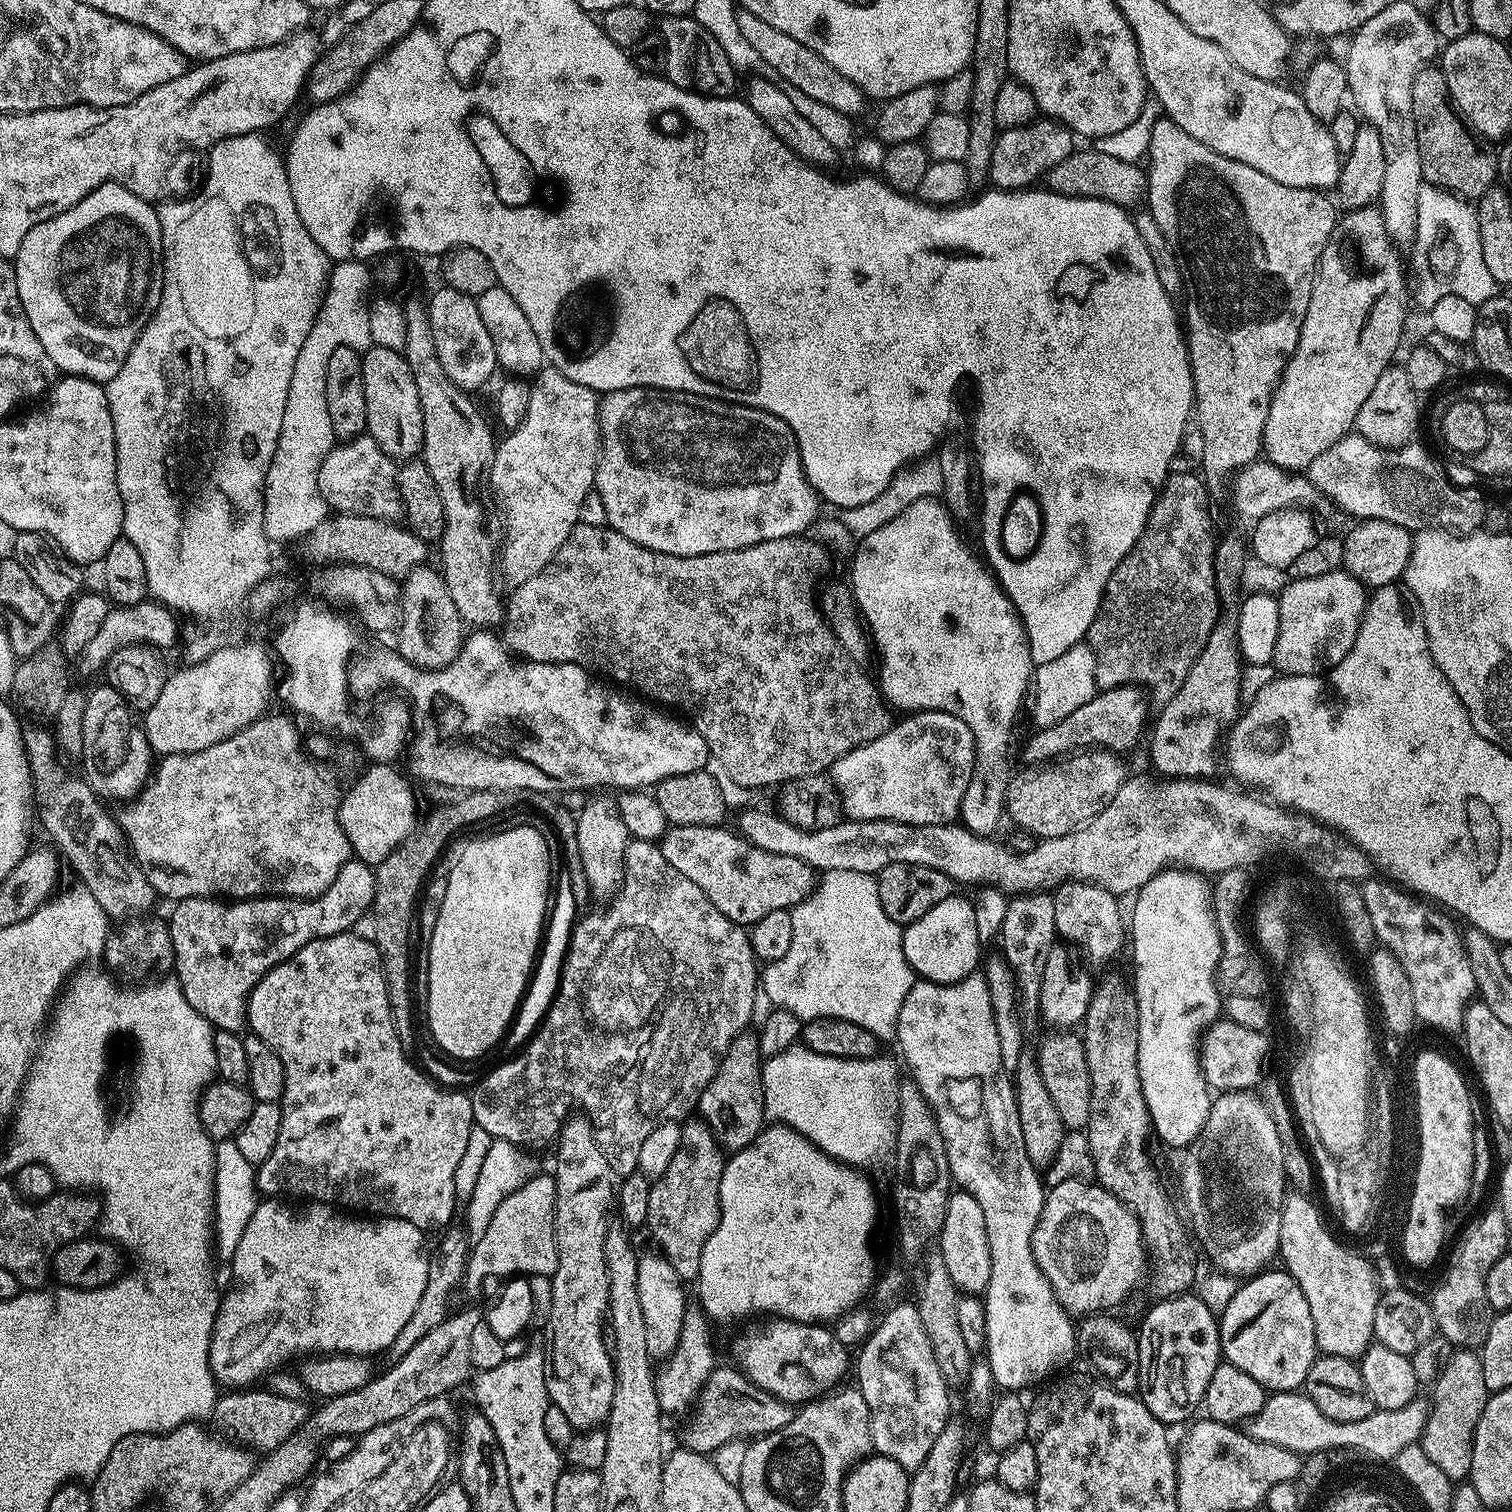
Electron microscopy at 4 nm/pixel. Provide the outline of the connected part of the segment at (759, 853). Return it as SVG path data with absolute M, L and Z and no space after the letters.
M674 826L658 844L666 862L670 862L674 870L686 874L686 878L690 878L690 882L694 882L694 886L698 886L698 890L702 890L702 894L706 894L706 898L710 898L710 902L714 902L714 906L726 914L726 918L741 926L751 926L766 918L766 914L772 910L791 910L812 895L818 884L818 876L806 862L786 857L785 854L768 853L735 831L727 832L726 829L724 826Z

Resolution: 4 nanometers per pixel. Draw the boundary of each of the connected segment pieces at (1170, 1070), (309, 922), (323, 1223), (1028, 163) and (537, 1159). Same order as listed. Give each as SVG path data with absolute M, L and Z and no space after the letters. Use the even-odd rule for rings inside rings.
M1165 870L1155 876L1146 886L1141 888L1135 897L1136 905L1130 912L1130 952L1132 948L1132 960L1136 963L1136 998L1134 994L1134 1013L1136 1017L1136 1033L1140 1041L1138 1042L1138 1074L1142 1082L1144 1091L1144 1101L1150 1113L1150 1128L1155 1135L1162 1132L1170 1134L1173 1138L1188 1136L1192 1128L1199 1129L1202 1122L1208 1119L1212 1109L1213 1093L1208 1087L1204 1071L1200 1069L1200 1050L1199 1043L1202 1039L1204 1029L1214 1023L1222 1012L1222 996L1216 988L1216 977L1214 975L1217 964L1220 961L1220 938L1218 926L1215 924L1215 918L1212 914L1212 902L1210 899L1210 884L1203 875L1197 874L1191 870Z
M358 859L348 860L338 870L338 878L334 878L334 882L326 889L321 896L313 896L311 898L285 898L283 896L265 896L263 898L253 898L250 900L238 900L235 902L225 902L220 898L209 898L207 896L195 896L189 900L181 900L175 905L176 908L172 912L172 921L166 924L172 945L174 946L174 954L176 955L176 967L174 969L175 979L180 985L182 994L186 994L186 1002L190 1002L190 1006L194 1006L194 1010L198 1010L198 1014L202 1014L211 1022L213 1029L222 1032L241 1031L245 1027L248 1018L248 999L254 990L254 986L258 986L258 982L262 982L262 978L270 970L274 970L274 966L278 966L282 962L286 962L294 954L298 954L298 950L302 950L302 946L306 946L311 940L321 940L327 936L333 936L339 932L346 932L355 929L356 923L360 919L367 917L372 910L372 903L376 897L376 874L371 864L363 864Z
M268 1198L257 1203L254 1214L242 1230L242 1242L238 1242L238 1250L232 1255L230 1267L232 1276L236 1279L236 1285L224 1296L220 1303L220 1311L216 1314L216 1321L212 1327L210 1338L210 1350L208 1361L212 1366L212 1374L220 1386L252 1386L256 1379L279 1369L280 1364L288 1356L295 1352L300 1354L323 1354L323 1353L361 1353L375 1354L391 1349L394 1338L410 1322L414 1310L418 1306L418 1298L422 1298L422 1290L426 1290L426 1278L428 1277L429 1257L424 1256L425 1233L418 1226L414 1226L405 1220L393 1220L391 1218L357 1218L352 1214L345 1214L330 1204L305 1203L304 1208L291 1208L291 1203L281 1202L276 1198Z
M1037 118L1026 126L1005 128L997 135L994 150L990 154L990 166L986 173L987 179L993 180L1000 190L1024 190L1035 182L1036 178L1045 177L1048 171L1062 158L1074 151L1074 134L1059 120Z
M504 1139L493 1140L489 1153L486 1154L485 1161L482 1162L477 1185L474 1186L474 1191L464 1206L466 1208L464 1226L472 1243L480 1241L486 1234L486 1229L490 1226L490 1221L494 1218L498 1206L514 1190L521 1188L526 1181L533 1180L535 1177L556 1175L557 1158L555 1153L548 1152L548 1154L536 1156L534 1154L524 1155L523 1152L525 1151L519 1145L506 1142Z

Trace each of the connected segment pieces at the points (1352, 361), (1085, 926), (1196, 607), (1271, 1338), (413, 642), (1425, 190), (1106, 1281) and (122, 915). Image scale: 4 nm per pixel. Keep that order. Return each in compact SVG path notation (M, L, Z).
M1369 206L1367 208L1354 208L1345 211L1337 219L1336 229L1330 234L1326 246L1322 250L1320 266L1316 269L1316 285L1312 288L1310 294L1310 306L1306 306L1306 322L1302 322L1302 334L1298 340L1298 346L1294 354L1289 358L1287 367L1284 368L1284 377L1280 380L1276 393L1272 396L1270 402L1270 414L1266 418L1264 427L1264 442L1262 452L1269 461L1272 461L1287 472L1299 473L1322 454L1322 450L1330 450L1334 442L1338 442L1344 436L1349 435L1355 429L1358 410L1362 410L1362 402L1370 395L1370 390L1374 390L1374 385L1378 383L1378 378L1382 370L1386 370L1393 363L1396 351L1400 348L1400 339L1404 336L1404 319L1408 316L1408 300L1410 304L1410 284L1404 281L1404 272L1406 276L1406 264L1400 261L1400 252L1395 248L1394 237L1388 232L1384 225L1384 215L1379 207Z
M1068 880L1055 889L1052 901L1056 935L1061 941L1077 944L1096 964L1114 959L1123 948L1125 951L1126 916L1120 913L1121 901L1110 890L1090 880Z
M1176 471L1169 475L1163 488L1159 491L1152 513L1148 515L1148 524L1140 535L1139 542L1136 543L1136 547L1130 550L1130 554L1122 560L1120 565L1112 571L1112 577L1104 591L1104 601L1100 603L1100 609L1096 611L1096 617L1086 637L1086 643L1090 645L1092 653L1096 656L1097 689L1120 688L1123 684L1145 686L1150 690L1152 688L1158 698L1157 701L1169 700L1182 686L1182 682L1186 682L1186 674L1190 674L1198 654L1202 654L1202 646L1206 646L1206 638L1210 638L1210 630L1214 630L1221 608L1220 596L1216 592L1216 575L1214 574L1214 554L1216 553L1217 537L1212 536L1212 512L1208 509L1209 485L1197 473L1196 476L1192 472Z
M1265 1270L1239 1285L1234 1298L1218 1316L1220 1351L1229 1364L1250 1374L1266 1390L1295 1392L1316 1361L1318 1349L1310 1302L1287 1271Z
M421 566L412 571L402 582L402 617L398 629L398 651L406 662L425 672L437 672L450 666L464 645L466 627L458 609L450 598L444 577L434 567Z
M1421 184L1416 234L1411 244L1410 272L1416 275L1414 300L1424 304L1425 309L1432 308L1443 295L1458 295L1475 306L1497 295L1498 286L1494 278L1490 278L1490 270L1486 270L1486 261L1482 259L1478 218L1471 203L1444 193L1433 184Z
M1071 1180L1047 1189L1044 1209L1032 1235L1032 1249L1069 1314L1116 1310L1144 1276L1146 1241L1139 1217L1096 1182Z
M34 736L24 743L24 750L28 753L28 768L32 772L35 799L44 806L40 820L44 823L49 838L53 840L51 843L59 849L62 856L64 851L69 866L80 879L77 881L87 892L94 894L94 902L98 902L109 921L132 922L144 918L158 903L156 891L132 859L119 823L113 817L111 820L100 806L101 797L83 779L76 777L75 780L72 776L65 779L58 773L60 764L51 737Z

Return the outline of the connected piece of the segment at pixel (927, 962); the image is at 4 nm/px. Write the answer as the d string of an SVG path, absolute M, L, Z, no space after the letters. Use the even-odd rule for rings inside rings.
M953 894L903 929L903 954L913 973L936 984L953 984L979 967L982 941L977 932L973 906L971 899Z

